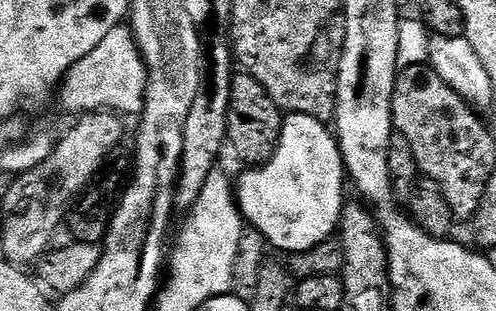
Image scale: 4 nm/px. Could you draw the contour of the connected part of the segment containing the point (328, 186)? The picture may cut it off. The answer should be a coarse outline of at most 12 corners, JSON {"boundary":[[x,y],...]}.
{"boundary":[[287,115],[236,180],[243,221],[285,254],[339,231],[342,152]]}

